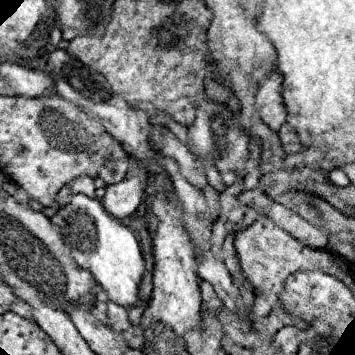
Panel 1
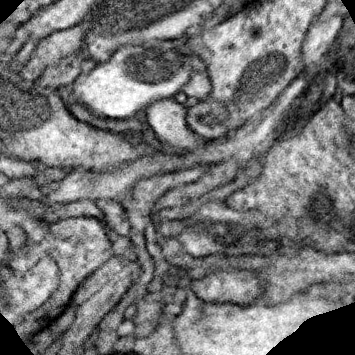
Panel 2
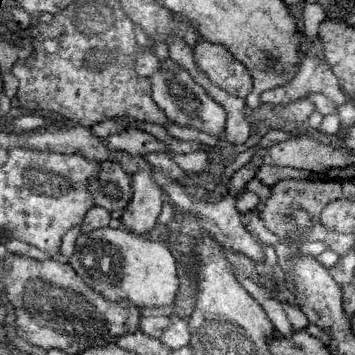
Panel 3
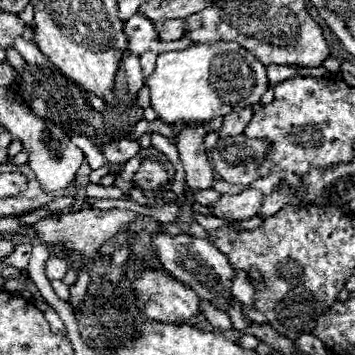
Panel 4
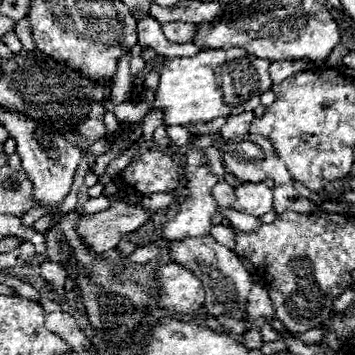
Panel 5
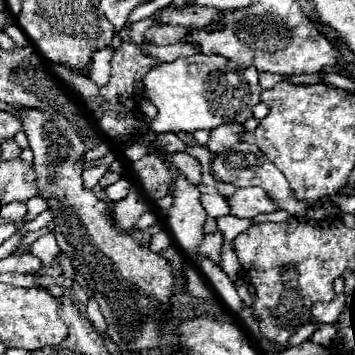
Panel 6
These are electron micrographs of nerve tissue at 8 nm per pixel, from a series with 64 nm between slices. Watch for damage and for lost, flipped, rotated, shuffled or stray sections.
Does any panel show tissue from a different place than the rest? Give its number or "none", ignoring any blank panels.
none

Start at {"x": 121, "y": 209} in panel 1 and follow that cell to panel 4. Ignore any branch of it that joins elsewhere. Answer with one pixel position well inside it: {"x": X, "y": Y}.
{"x": 191, "y": 147}

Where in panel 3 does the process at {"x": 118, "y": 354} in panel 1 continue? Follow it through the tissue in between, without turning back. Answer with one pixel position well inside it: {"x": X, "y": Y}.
{"x": 154, "y": 353}

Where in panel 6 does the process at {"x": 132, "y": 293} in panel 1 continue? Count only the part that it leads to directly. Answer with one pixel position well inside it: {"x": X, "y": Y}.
{"x": 202, "y": 92}

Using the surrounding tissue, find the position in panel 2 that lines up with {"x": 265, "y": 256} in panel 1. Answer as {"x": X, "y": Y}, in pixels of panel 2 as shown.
{"x": 77, "y": 243}

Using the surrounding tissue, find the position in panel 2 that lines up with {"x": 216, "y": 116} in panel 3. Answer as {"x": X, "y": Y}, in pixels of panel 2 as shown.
{"x": 198, "y": 246}

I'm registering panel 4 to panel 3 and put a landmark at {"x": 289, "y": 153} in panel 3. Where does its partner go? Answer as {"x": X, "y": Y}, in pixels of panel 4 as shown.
{"x": 72, "y": 227}

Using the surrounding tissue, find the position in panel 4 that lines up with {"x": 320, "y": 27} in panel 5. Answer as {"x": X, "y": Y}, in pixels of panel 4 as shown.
{"x": 313, "y": 41}

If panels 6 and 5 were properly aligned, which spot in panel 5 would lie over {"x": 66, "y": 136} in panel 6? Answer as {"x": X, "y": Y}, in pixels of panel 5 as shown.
{"x": 51, "y": 150}

